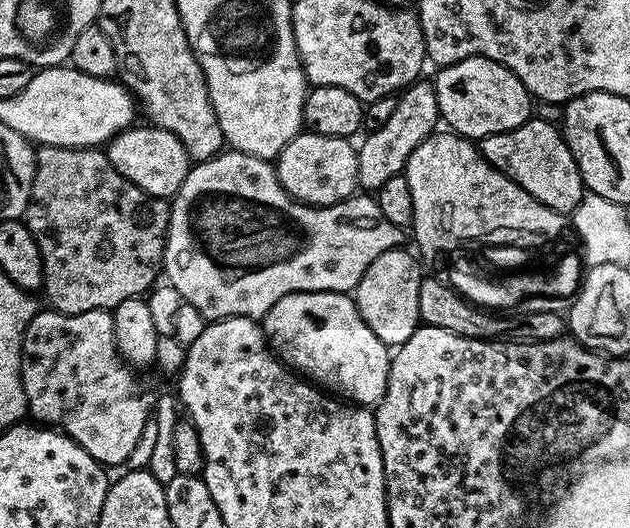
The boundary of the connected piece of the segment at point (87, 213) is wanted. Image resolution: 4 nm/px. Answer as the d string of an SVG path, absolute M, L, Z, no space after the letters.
M40 146L35 152L35 176L33 177L33 189L31 190L31 200L27 206L25 222L27 228L33 233L37 241L37 249L41 253L43 262L43 285L42 294L47 294L47 299L54 310L66 315L76 315L77 313L89 313L90 311L111 311L121 301L138 299L146 296L147 290L155 283L155 278L160 278L163 269L163 247L167 244L167 226L171 220L171 205L168 200L158 199L133 185L113 165L107 160L107 152L103 149L93 147L45 147Z

